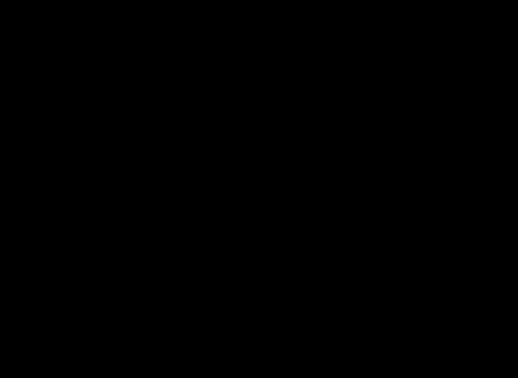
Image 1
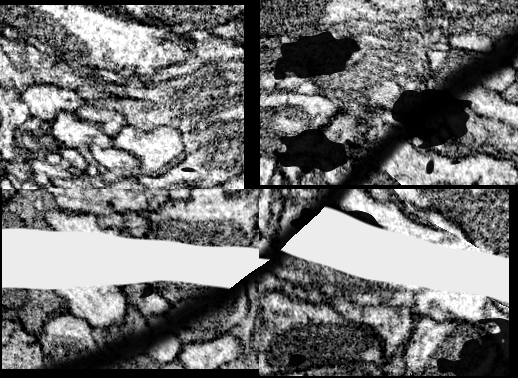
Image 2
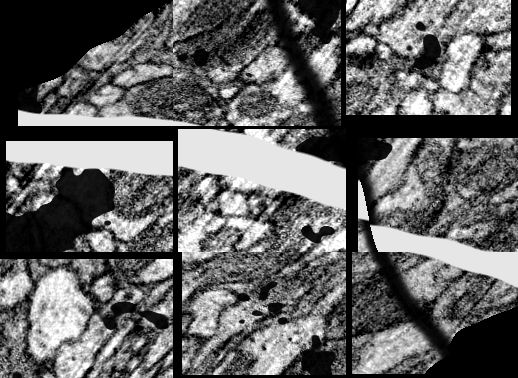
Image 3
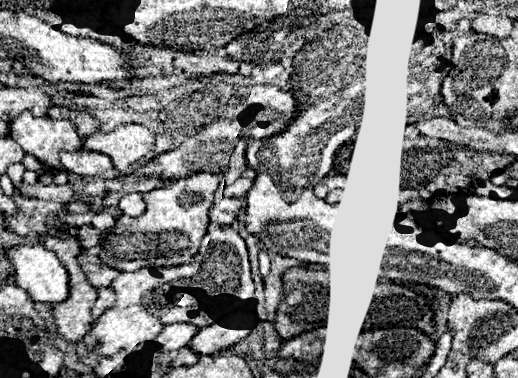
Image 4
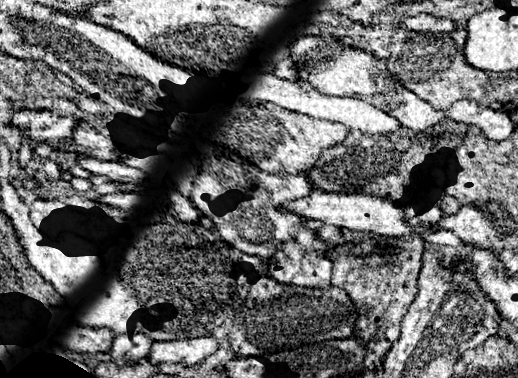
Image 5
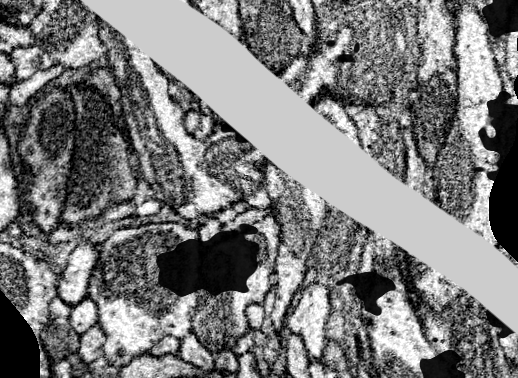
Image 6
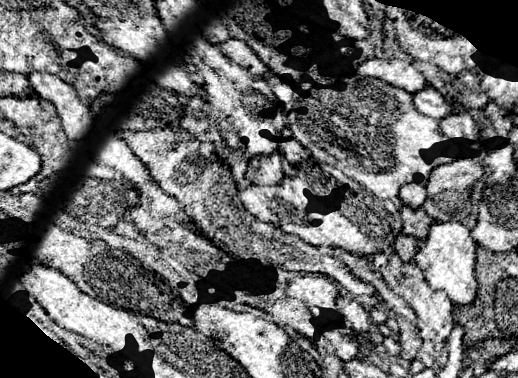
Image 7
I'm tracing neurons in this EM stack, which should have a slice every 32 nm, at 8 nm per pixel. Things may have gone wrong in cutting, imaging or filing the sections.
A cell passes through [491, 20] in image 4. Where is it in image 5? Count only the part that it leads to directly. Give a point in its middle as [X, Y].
[420, 23]

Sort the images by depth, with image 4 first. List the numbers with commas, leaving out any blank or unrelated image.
4, 6, 2, 7, 3, 5

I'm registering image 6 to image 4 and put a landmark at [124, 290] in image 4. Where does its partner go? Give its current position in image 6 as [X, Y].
[172, 325]

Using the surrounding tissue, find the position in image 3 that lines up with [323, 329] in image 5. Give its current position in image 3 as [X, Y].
[241, 24]

